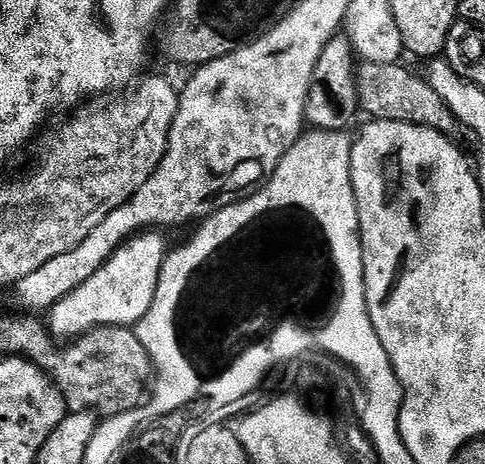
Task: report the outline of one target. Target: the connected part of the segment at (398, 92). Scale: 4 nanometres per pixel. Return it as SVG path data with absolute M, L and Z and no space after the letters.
M362 62L356 68L354 86L358 89L358 107L367 112L370 120L387 120L388 122L408 122L436 130L440 134L454 138L460 132L458 120L448 110L448 104L432 90L425 75L409 72L405 63L384 65L377 62Z

